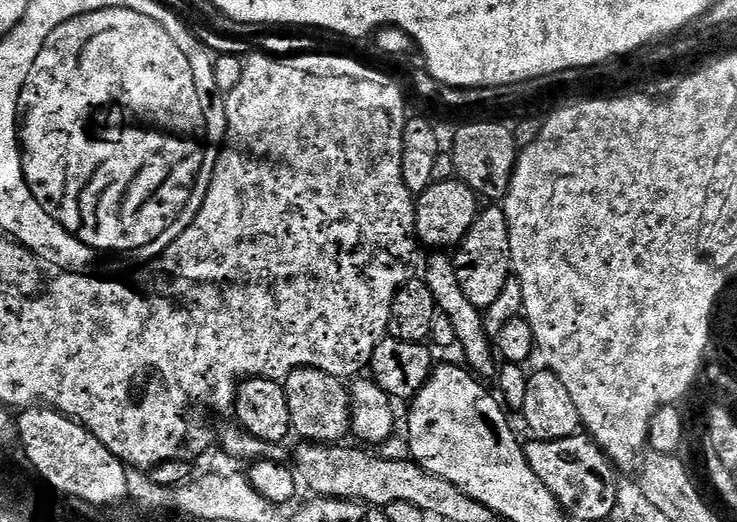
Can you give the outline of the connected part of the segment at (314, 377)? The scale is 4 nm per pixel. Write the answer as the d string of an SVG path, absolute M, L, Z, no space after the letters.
M299 368L292 371L284 380L287 398L293 408L292 426L300 432L301 439L309 443L322 443L332 446L339 443L353 429L351 395L339 377L326 374L317 368Z

